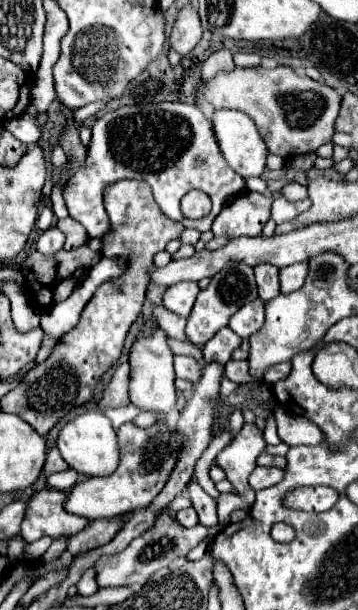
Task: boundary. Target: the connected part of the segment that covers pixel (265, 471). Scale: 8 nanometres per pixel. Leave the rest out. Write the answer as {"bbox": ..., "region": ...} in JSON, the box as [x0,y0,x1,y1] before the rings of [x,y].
{"bbox":[250,467,286,491],"region":[[[256,467],[254,473],[250,475],[250,485],[252,489],[260,491],[260,489],[280,483],[284,475],[286,475],[286,469],[280,469],[280,467]]]}

